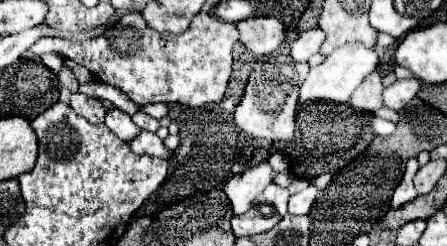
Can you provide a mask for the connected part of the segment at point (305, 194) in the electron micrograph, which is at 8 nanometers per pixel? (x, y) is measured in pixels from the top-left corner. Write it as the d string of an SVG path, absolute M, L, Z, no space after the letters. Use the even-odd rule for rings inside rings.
M308 186L306 190L290 196L290 204L288 204L288 212L294 214L294 216L302 216L302 214L308 214L310 208L312 208L312 202L316 198L318 190L314 186Z

